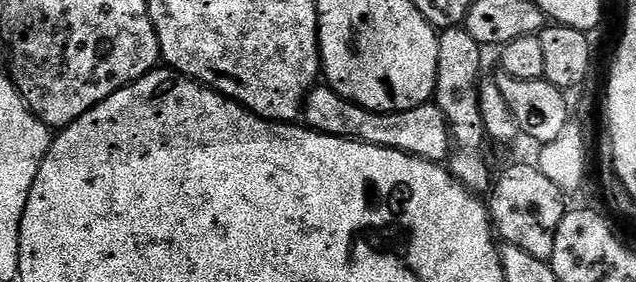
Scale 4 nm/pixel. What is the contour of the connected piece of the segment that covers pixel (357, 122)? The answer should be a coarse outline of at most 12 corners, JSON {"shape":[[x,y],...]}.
{"shape":[[318,84],[303,122],[320,134],[444,163],[449,121],[432,101],[381,114]]}

